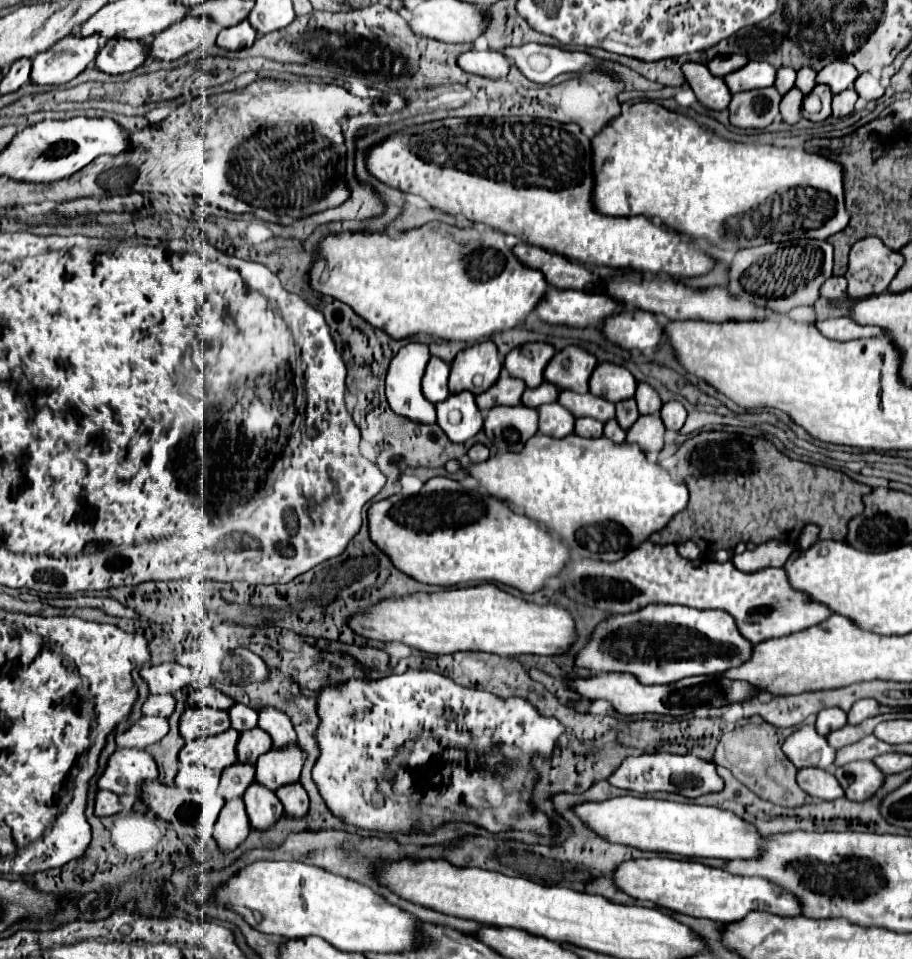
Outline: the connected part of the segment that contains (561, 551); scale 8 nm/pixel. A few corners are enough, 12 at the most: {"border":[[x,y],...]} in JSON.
{"border":[[432,477],[372,503],[396,569],[534,593],[566,545],[488,493]]}

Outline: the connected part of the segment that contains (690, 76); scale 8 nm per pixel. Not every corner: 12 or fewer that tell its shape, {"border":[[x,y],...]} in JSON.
{"border":[[684,63],[682,73],[696,99],[714,111],[730,103],[722,77],[702,63]]}

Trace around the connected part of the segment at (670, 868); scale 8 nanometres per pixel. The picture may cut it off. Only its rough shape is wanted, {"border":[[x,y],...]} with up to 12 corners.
{"border":[[668,857],[622,861],[614,885],[690,917],[800,915],[760,877]]}

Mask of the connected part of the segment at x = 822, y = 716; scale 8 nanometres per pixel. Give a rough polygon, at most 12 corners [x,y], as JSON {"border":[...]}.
{"border":[[822,709],[816,719],[820,735],[846,725],[842,709]]}

